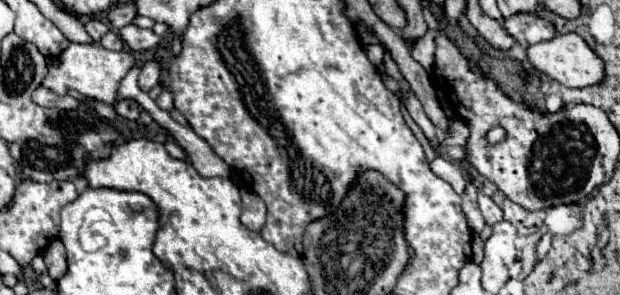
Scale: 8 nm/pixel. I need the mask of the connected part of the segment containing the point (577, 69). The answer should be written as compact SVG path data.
M577 33L557 35L549 41L539 41L535 45L529 45L527 59L537 71L549 75L551 79L559 81L565 87L587 87L603 79L603 61L587 47L587 43Z

